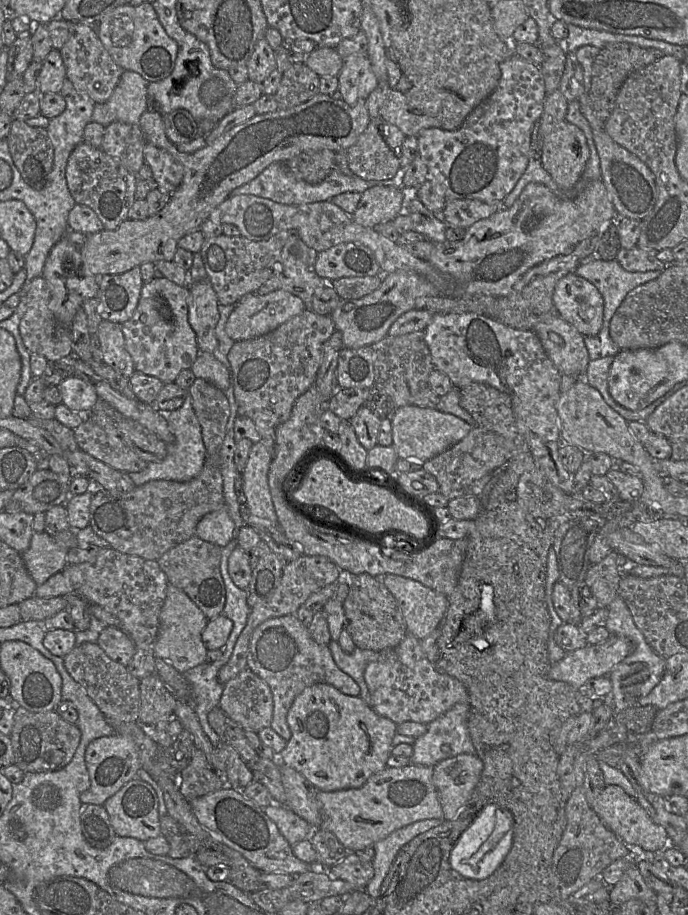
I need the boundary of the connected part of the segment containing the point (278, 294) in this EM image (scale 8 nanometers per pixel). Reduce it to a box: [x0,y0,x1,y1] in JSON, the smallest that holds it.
[225,290,306,342]

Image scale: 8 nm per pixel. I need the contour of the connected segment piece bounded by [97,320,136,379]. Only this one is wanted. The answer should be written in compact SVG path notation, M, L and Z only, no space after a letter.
M103 320L99 324L97 338L103 363L125 378L131 377L136 369L133 359L126 349L121 324Z

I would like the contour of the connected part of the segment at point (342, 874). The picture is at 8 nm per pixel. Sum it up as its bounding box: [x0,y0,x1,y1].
[327,852,374,890]

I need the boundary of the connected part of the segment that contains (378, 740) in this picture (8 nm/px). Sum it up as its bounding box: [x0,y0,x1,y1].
[278,683,397,791]

